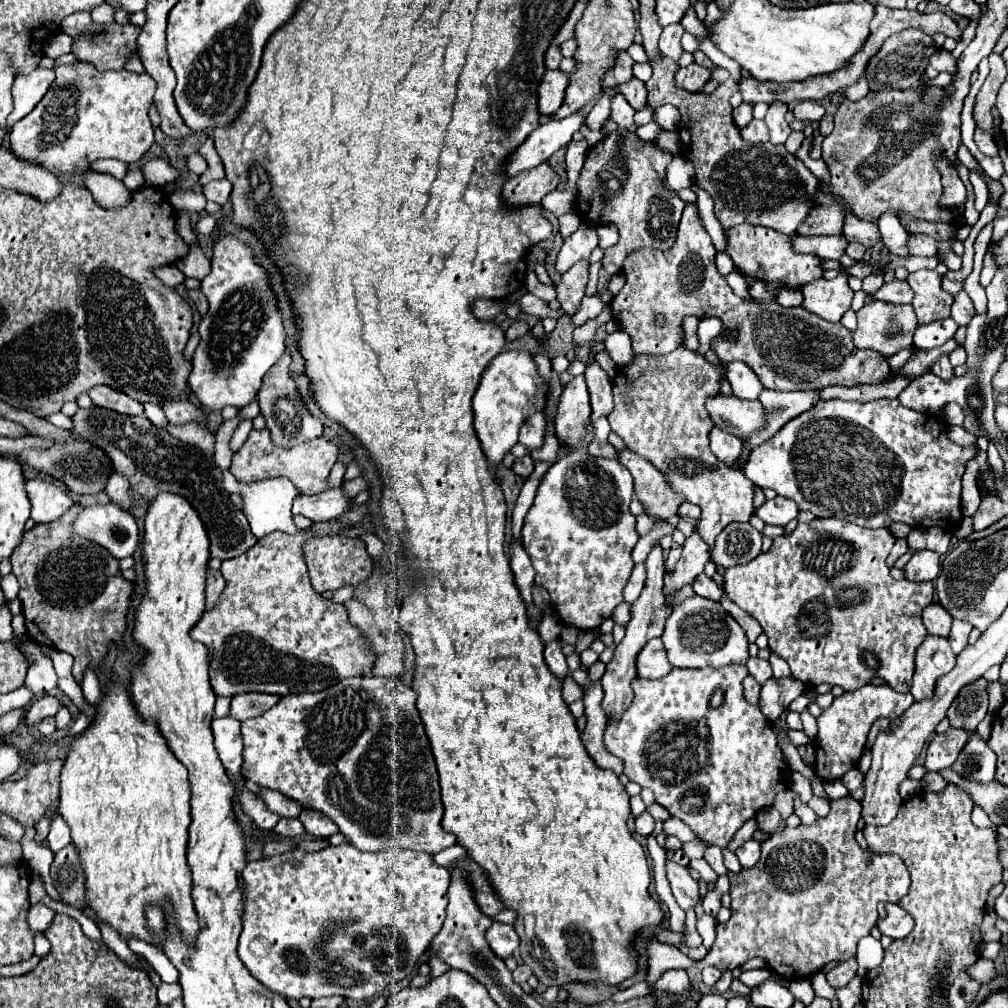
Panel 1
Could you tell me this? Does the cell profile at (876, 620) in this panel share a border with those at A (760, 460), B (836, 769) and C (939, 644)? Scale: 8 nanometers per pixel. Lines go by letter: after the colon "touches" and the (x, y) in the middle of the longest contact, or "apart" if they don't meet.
A: touches (851, 522)
B: touches (895, 689)
C: touches (913, 661)

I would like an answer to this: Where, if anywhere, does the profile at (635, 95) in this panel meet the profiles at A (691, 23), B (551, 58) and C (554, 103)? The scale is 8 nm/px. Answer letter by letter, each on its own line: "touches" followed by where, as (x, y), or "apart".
A: apart
B: apart
C: apart

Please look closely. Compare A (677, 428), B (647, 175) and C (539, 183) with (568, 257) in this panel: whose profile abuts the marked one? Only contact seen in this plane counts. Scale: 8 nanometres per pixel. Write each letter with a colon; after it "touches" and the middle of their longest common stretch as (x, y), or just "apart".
A: apart
B: touches (588, 222)
C: apart

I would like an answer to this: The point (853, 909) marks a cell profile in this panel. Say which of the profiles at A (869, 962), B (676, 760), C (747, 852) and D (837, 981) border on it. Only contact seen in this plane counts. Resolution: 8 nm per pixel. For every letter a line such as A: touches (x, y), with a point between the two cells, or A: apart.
A: touches (858, 942)
B: touches (736, 873)
C: touches (757, 861)
D: touches (846, 959)

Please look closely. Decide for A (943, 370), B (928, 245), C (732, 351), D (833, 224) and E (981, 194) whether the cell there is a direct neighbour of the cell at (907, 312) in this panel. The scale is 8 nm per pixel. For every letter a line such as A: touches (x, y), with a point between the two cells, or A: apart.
A: apart
B: apart
C: touches (867, 348)
D: apart
E: apart

